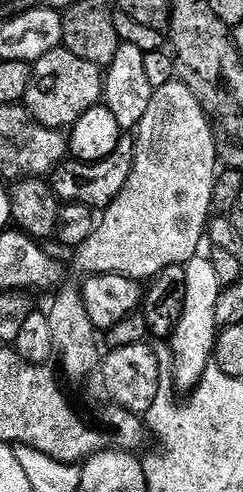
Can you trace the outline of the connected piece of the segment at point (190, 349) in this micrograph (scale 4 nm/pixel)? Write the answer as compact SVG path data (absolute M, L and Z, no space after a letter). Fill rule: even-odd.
M199 254L184 265L188 286L184 296L184 314L174 328L169 341L174 351L174 380L185 390L193 390L202 381L202 375L211 367L214 346L220 331L216 322L216 302L220 298L223 285L216 272L216 266L209 255Z

